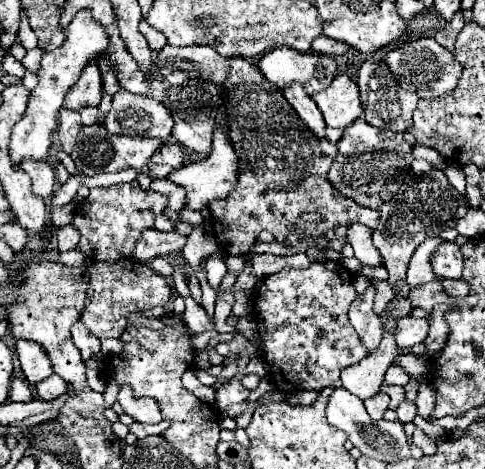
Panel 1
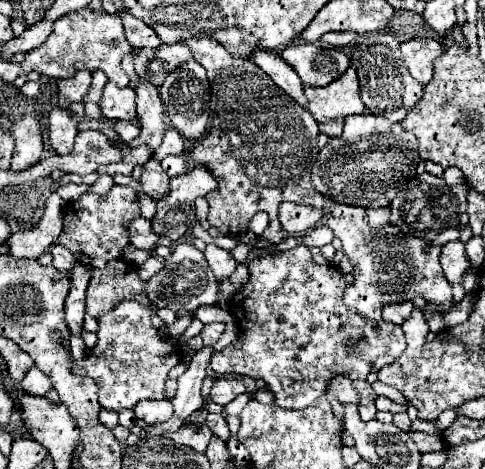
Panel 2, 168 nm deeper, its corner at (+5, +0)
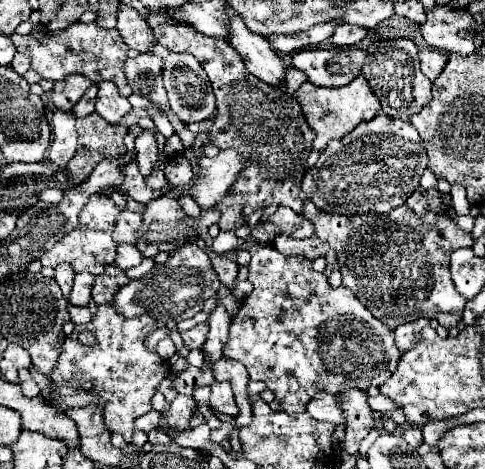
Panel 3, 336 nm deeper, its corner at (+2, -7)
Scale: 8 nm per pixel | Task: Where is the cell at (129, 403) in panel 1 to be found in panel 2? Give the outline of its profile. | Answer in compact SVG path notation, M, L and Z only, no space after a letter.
M140 400L140 404L134 408L134 414L146 424L156 424L168 420L172 416L172 410L174 408L170 400Z

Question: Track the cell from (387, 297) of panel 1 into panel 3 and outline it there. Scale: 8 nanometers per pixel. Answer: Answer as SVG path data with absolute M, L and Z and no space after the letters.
M417 319L417 321L411 321L411 323L405 323L405 325L399 325L395 329L395 343L399 347L401 353L409 351L411 347L415 347L419 343L419 335L421 331L429 325L429 319Z

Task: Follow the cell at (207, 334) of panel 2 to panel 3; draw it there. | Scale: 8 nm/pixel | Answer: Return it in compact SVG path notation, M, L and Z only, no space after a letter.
M199 323L199 325L195 325L195 327L187 329L187 331L179 331L179 335L181 335L187 349L201 349L203 343L205 343L207 331L209 331L209 327L205 323Z

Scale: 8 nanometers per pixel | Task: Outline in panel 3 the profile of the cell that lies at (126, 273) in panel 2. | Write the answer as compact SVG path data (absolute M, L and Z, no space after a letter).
M107 265L105 273L95 277L95 285L93 285L93 301L97 305L105 305L111 303L117 289L123 287L125 283L129 283L129 279L125 277L123 269L115 267L115 265Z

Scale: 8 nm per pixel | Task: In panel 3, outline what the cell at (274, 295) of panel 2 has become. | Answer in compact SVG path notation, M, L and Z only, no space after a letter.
M252 243L247 249L251 253L249 281L255 289L243 301L239 313L231 319L229 339L223 347L223 355L227 359L241 361L247 367L251 379L265 381L267 389L271 389L277 401L281 401L283 411L289 415L303 413L305 405L319 391L341 393L353 387L381 387L395 373L401 353L393 341L393 331L373 317L371 311L359 303L351 289L333 289L323 273L311 269L309 259L297 255L285 257L271 245L258 247L257 243Z

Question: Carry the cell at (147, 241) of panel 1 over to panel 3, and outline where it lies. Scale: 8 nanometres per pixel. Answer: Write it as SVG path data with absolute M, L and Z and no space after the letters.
M123 209L119 213L119 219L115 221L115 231L113 231L115 245L119 245L119 243L133 243L137 239L137 227L139 225L141 225L139 213Z

